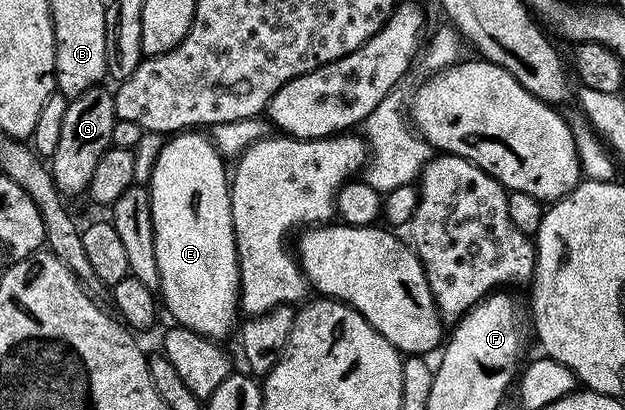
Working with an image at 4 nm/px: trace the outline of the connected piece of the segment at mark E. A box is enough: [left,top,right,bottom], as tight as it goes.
[146,129,240,341]

